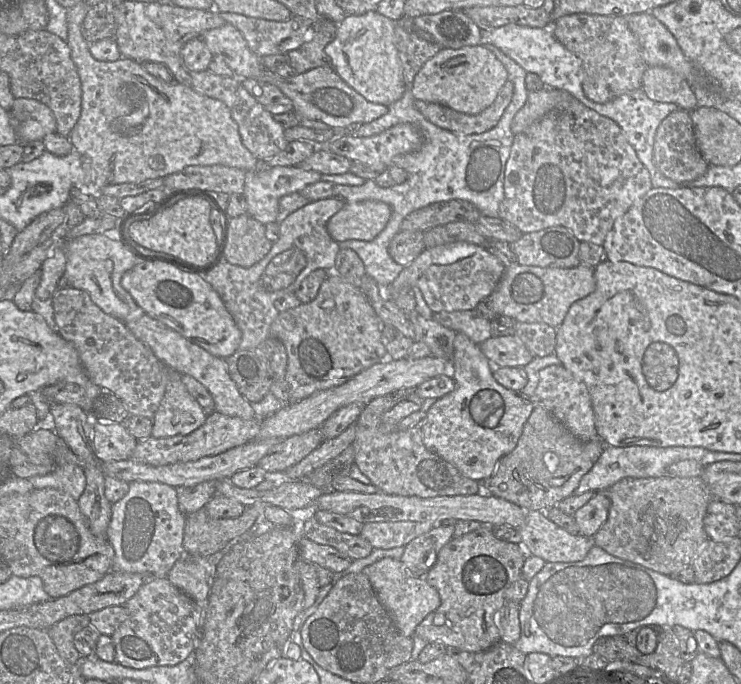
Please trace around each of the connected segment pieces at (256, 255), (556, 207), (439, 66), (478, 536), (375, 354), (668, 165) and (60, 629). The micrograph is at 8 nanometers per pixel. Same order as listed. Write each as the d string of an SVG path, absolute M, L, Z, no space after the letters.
M249 214L230 219L224 260L249 268L266 257L273 243L265 235L265 225Z
M574 102L570 110L552 112L533 123L520 134L515 135L505 168L504 199L499 206L499 217L517 227L523 234L554 226L563 226L569 229L580 242L591 242L603 246L606 236L613 228L616 219L622 216L652 188L649 171L639 160L635 149L628 142L620 126L612 119L600 115L593 109L579 102Z
M486 44L459 49L443 48L425 62L411 85L415 99L447 106L476 115L489 107L509 80L503 64Z
M488 525L452 538L425 575L440 595L441 604L436 612L445 616L445 623L434 625L436 613L432 612L417 625L415 636L427 643L440 642L471 653L488 650L500 642L499 611L505 603L506 590L522 576L526 554L521 544L496 538Z
M335 270L328 272L313 301L278 314L270 326L269 337L280 340L286 349L285 380L290 402L340 386L388 359L380 319L360 288L348 283Z
M679 109L661 122L654 140L653 160L664 176L679 183L695 180L706 173L709 164L698 149L690 112Z
M73 615L64 618L47 630L59 655L69 667L78 664L81 657L74 646L74 636L89 625L89 615Z

